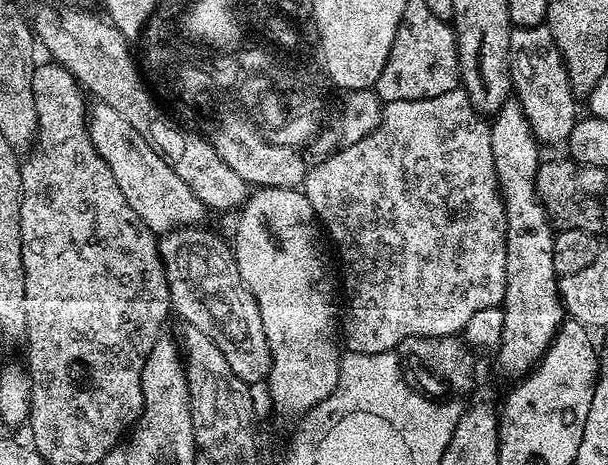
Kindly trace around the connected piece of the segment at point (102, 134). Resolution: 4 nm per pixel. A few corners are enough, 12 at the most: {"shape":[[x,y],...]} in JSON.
{"shape":[[111,105],[89,139],[154,233],[204,224],[207,208]]}

